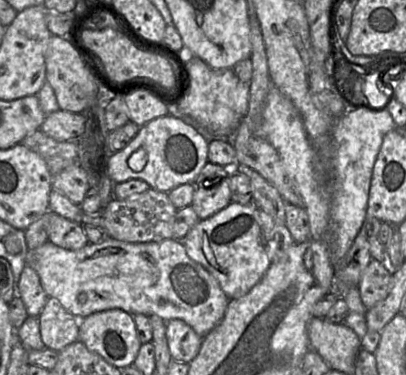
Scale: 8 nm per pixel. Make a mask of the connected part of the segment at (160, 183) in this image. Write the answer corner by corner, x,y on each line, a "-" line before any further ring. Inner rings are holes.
168,114
149,121
139,128
134,138
122,150
111,154
108,160
109,177
115,185
127,180
139,179
146,182
150,189
164,193
168,193
179,185
192,183
208,162
208,138
199,133
198,127
195,123
187,124
182,119
-
139,148
145,151
145,166
140,171
133,171
128,161
132,153

